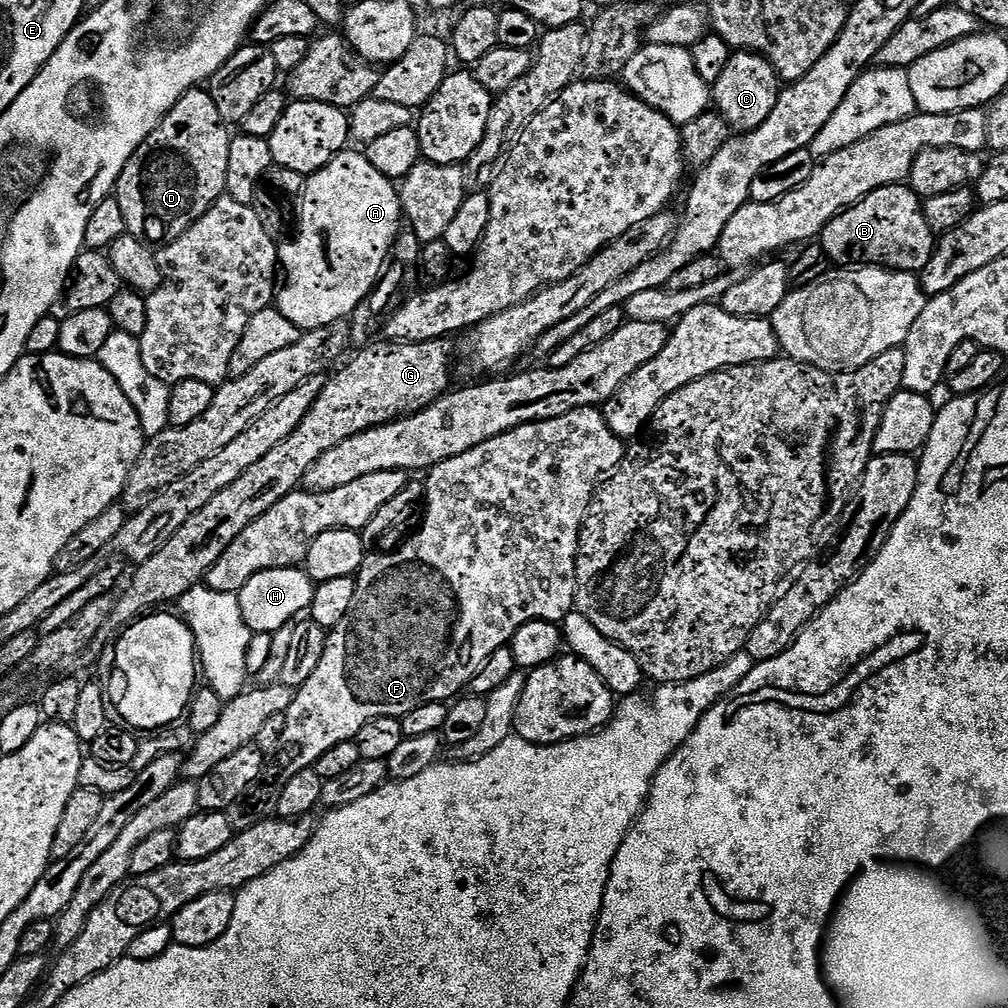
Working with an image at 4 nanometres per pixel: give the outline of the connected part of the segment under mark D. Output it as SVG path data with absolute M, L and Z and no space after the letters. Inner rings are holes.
M198 87L183 96L145 138L142 146L134 150L116 179L114 199L122 206L122 214L126 217L127 235L149 246L163 246L180 237L193 220L202 218L202 214L226 193L226 165L230 159L231 141L229 125L222 114L218 114L218 106L214 106L214 98L207 90Z

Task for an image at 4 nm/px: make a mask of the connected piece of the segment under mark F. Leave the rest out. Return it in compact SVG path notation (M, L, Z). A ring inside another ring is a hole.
M593 406L591 408L570 410L570 414L562 414L562 418L550 418L542 422L523 424L514 430L510 430L506 434L498 434L498 438L490 438L490 442L482 442L482 446L474 446L474 450L466 450L466 454L458 454L458 458L450 458L446 462L437 464L435 468L431 469L431 471L427 473L428 480L426 479L426 505L428 504L428 513L424 516L424 525L421 526L420 532L414 533L397 552L388 552L385 556L372 556L376 554L365 555L364 565L360 567L360 571L356 576L354 602L350 606L346 618L342 618L342 622L338 622L338 626L328 632L328 641L326 642L326 650L322 654L322 662L318 662L318 667L315 668L314 674L310 674L310 678L306 678L306 682L302 687L295 689L288 711L284 713L286 716L286 730L285 733L282 734L280 745L277 746L271 759L265 763L262 774L258 778L258 782L254 782L254 786L250 786L250 790L246 790L246 794L242 794L242 798L238 798L238 802L234 802L234 806L230 806L227 810L233 829L235 829L236 832L244 832L250 826L254 826L258 822L275 817L276 803L278 802L278 798L282 798L282 789L285 788L286 782L290 782L290 778L294 778L294 774L298 774L298 770L306 770L307 768L315 766L318 762L318 758L322 758L322 754L326 754L326 750L331 750L334 746L338 746L338 742L355 740L358 730L362 730L362 726L366 726L368 720L382 718L383 716L403 718L406 714L410 714L410 710L418 710L418 706L426 706L426 702L448 702L453 698L459 697L461 693L469 687L469 684L473 678L479 674L479 671L486 666L487 660L491 658L494 652L499 648L508 646L512 642L512 636L524 623L534 622L535 620L563 621L564 617L576 607L576 552L580 548L580 531L584 529L584 521L588 519L588 507L592 505L592 497L596 495L598 485L605 477L619 468L625 455L625 441L612 433L610 426L606 422L603 411L601 411L599 407Z

